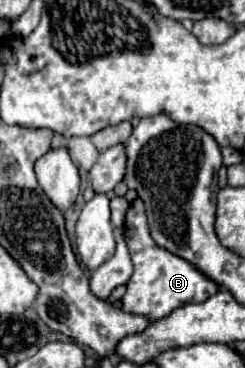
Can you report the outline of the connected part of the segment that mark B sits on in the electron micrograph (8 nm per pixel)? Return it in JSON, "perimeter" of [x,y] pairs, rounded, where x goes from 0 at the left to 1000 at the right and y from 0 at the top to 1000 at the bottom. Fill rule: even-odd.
{"perimeter":[[[576,538],[535,549],[535,565],[518,571],[510,587],[510,658],[543,707],[543,750],[518,766],[518,793],[494,810],[502,815],[502,842],[543,848],[543,853],[584,853],[608,859],[616,870],[682,864],[706,842],[780,826],[780,821],[829,821],[853,804],[894,793],[894,777],[845,755],[820,734],[804,734],[771,707],[698,690],[673,674],[649,674],[633,652],[616,647],[608,609],[600,609],[600,576],[592,554]]]}

